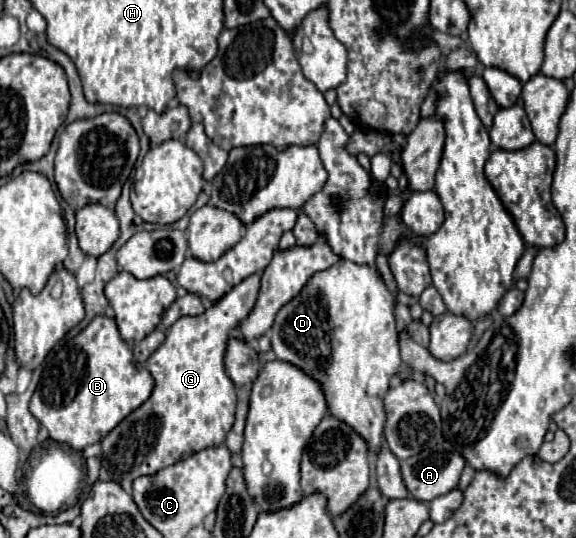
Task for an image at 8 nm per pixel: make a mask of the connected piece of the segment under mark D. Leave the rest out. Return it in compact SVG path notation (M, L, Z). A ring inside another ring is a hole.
M339 260L331 268L317 272L297 298L285 304L275 318L275 324L269 332L271 348L281 362L291 362L299 366L307 376L319 382L329 414L347 422L369 446L369 454L375 456L385 446L383 442L383 398L389 390L391 378L401 368L399 352L399 334L395 330L395 296L387 290L381 276L373 266L359 266L349 260Z

